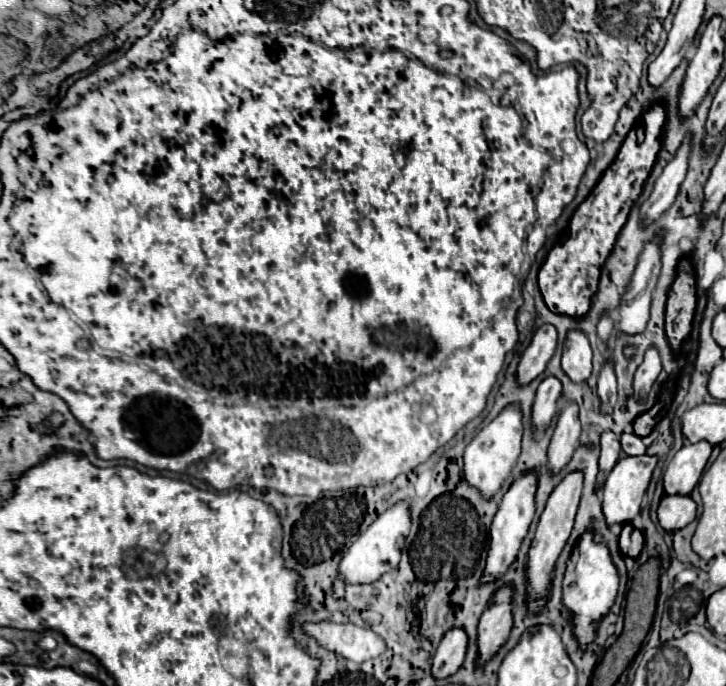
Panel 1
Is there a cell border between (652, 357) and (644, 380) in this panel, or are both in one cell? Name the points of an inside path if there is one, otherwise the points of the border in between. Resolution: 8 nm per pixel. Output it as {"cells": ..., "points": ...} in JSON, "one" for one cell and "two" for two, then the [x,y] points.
{"cells":"one","points":[[646,378]]}

